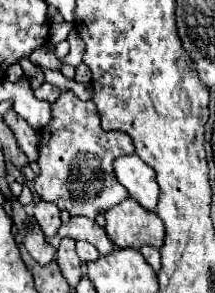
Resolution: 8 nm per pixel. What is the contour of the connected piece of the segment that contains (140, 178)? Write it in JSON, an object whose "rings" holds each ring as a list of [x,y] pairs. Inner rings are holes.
{"rings":[[[123,155],[115,159],[113,173],[139,205],[149,211],[155,211],[159,199],[159,185],[155,181],[155,171],[141,157]]]}

